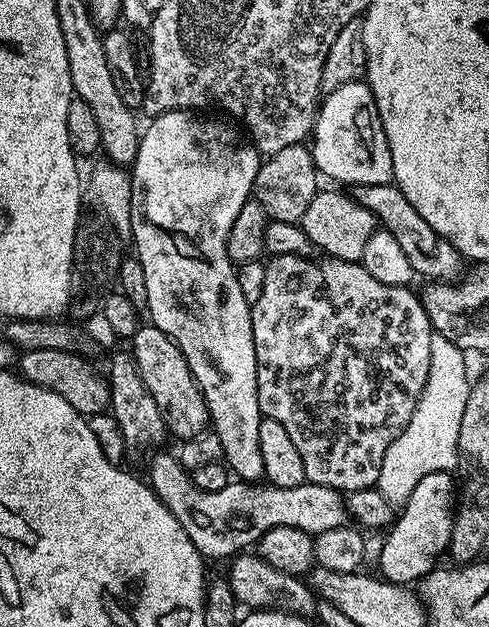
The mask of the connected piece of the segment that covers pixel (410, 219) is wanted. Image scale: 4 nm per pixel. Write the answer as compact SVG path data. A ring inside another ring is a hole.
M390 182L355 186L352 196L374 214L381 229L392 232L392 236L396 236L400 249L404 251L404 256L408 256L408 264L412 264L415 275L422 277L423 274L424 277L430 278L426 280L431 283L457 282L463 277L462 253L451 242L440 237L436 228L432 228L432 224L428 224L428 220L424 220L424 216L420 216L420 212L416 212L416 208L412 208L412 204L408 204L408 196L404 196L404 192L400 192L398 186Z

